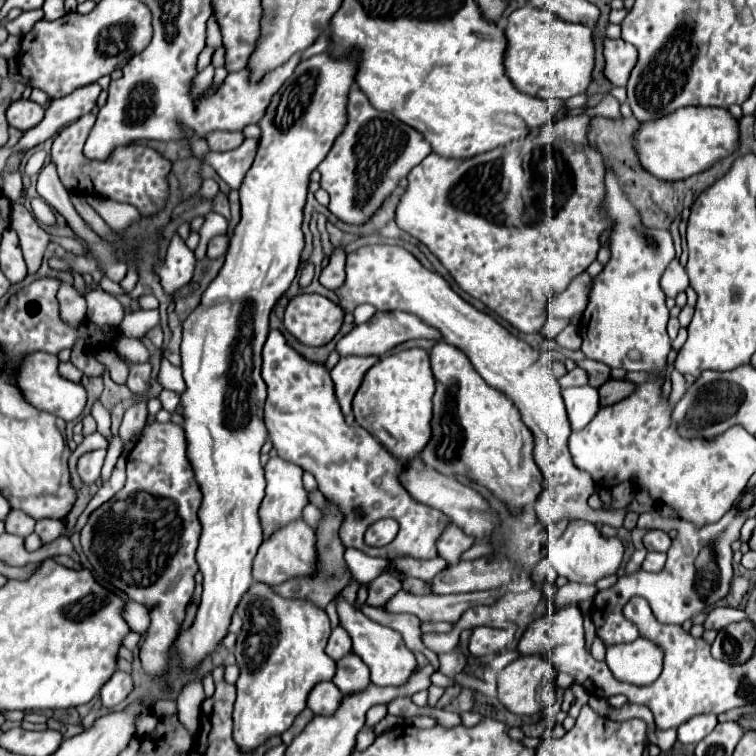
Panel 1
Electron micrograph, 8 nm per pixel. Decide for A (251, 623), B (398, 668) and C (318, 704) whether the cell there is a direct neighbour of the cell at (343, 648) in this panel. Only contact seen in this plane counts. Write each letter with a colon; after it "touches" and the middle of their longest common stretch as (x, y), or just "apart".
A: touches (325, 647)
B: touches (348, 635)
C: apart

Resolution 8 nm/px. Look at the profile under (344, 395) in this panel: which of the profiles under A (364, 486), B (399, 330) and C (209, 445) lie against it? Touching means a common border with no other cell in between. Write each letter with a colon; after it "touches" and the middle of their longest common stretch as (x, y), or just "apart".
A: touches (335, 393)
B: touches (360, 355)
C: apart

